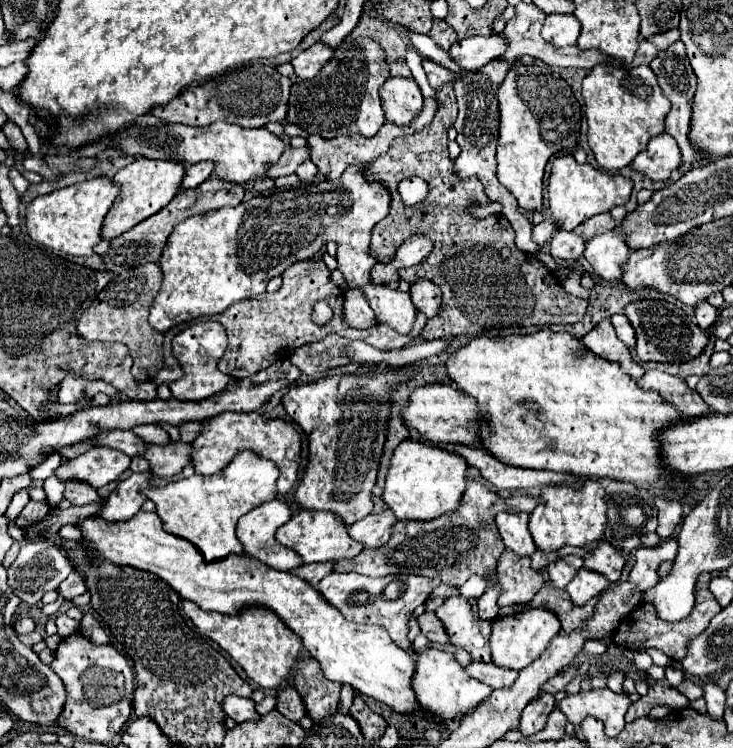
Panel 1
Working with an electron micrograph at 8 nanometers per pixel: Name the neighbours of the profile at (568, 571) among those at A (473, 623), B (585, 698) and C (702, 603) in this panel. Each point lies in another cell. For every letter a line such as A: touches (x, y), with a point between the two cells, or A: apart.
A: apart
B: apart
C: apart

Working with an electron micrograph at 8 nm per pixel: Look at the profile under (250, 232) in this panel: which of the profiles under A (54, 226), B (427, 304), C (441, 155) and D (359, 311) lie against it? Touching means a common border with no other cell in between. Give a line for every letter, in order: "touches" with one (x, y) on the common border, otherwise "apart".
A: apart
B: touches (412, 301)
C: touches (383, 217)
D: touches (367, 300)

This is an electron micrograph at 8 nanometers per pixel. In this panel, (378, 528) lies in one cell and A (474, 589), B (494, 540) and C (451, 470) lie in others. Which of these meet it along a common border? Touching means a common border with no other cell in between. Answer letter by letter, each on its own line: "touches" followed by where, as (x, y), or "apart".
A: apart
B: touches (385, 541)
C: touches (392, 513)

